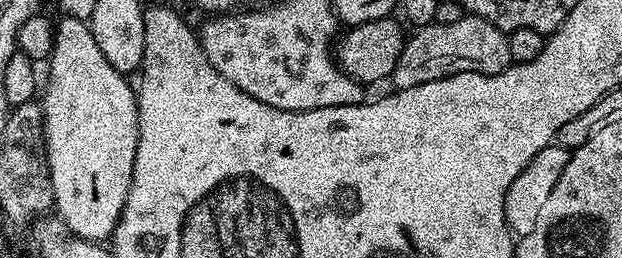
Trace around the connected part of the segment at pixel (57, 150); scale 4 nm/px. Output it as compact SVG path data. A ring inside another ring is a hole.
M63 16L57 22L54 31L54 49L50 52L48 68L50 68L50 78L46 81L40 93L40 104L42 109L43 121L42 132L44 134L44 156L47 170L50 172L51 191L54 193L53 208L57 216L61 217L64 224L69 227L77 237L83 237L85 241L105 242L114 236L114 225L120 219L122 209L126 206L126 196L130 190L130 177L134 173L134 160L136 159L136 147L138 146L138 98L135 86L129 85L127 74L121 73L112 67L108 60L100 51L99 44L94 40L92 31L87 22L76 19L75 17Z

